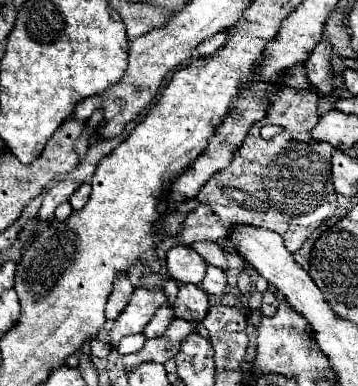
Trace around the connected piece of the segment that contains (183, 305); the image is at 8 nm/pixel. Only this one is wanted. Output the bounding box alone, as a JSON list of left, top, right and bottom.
[172,285,208,321]

